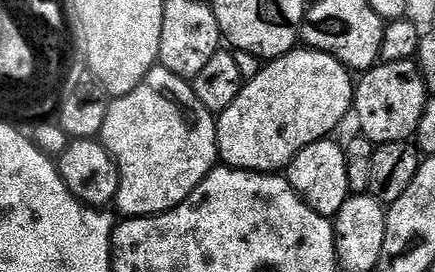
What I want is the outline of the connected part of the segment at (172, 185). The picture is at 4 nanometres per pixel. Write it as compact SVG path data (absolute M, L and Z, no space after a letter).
M159 65L146 73L138 89L126 93L121 99L112 99L98 139L111 153L120 170L114 207L121 211L121 216L161 215L186 201L186 197L190 197L190 193L194 193L196 186L208 176L208 172L217 166L220 150L216 144L216 121L217 116L208 111L202 101L198 101L189 80Z

